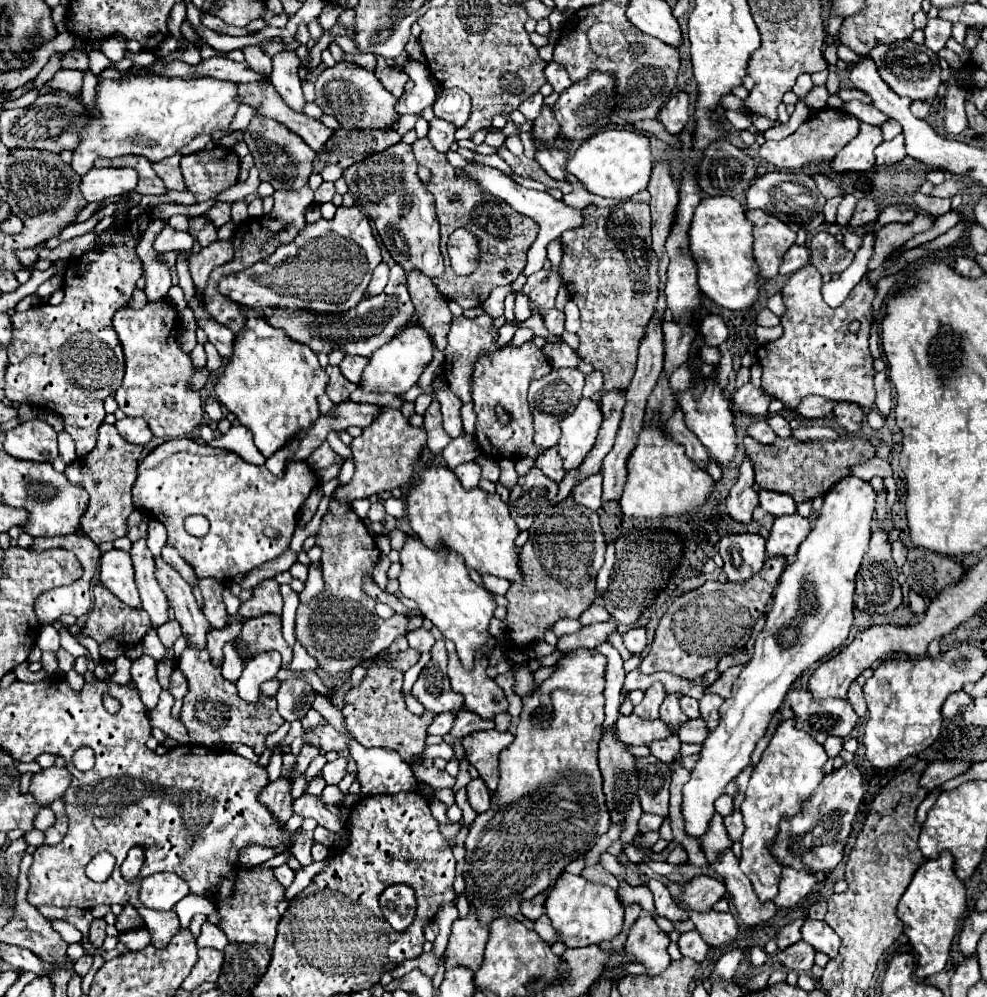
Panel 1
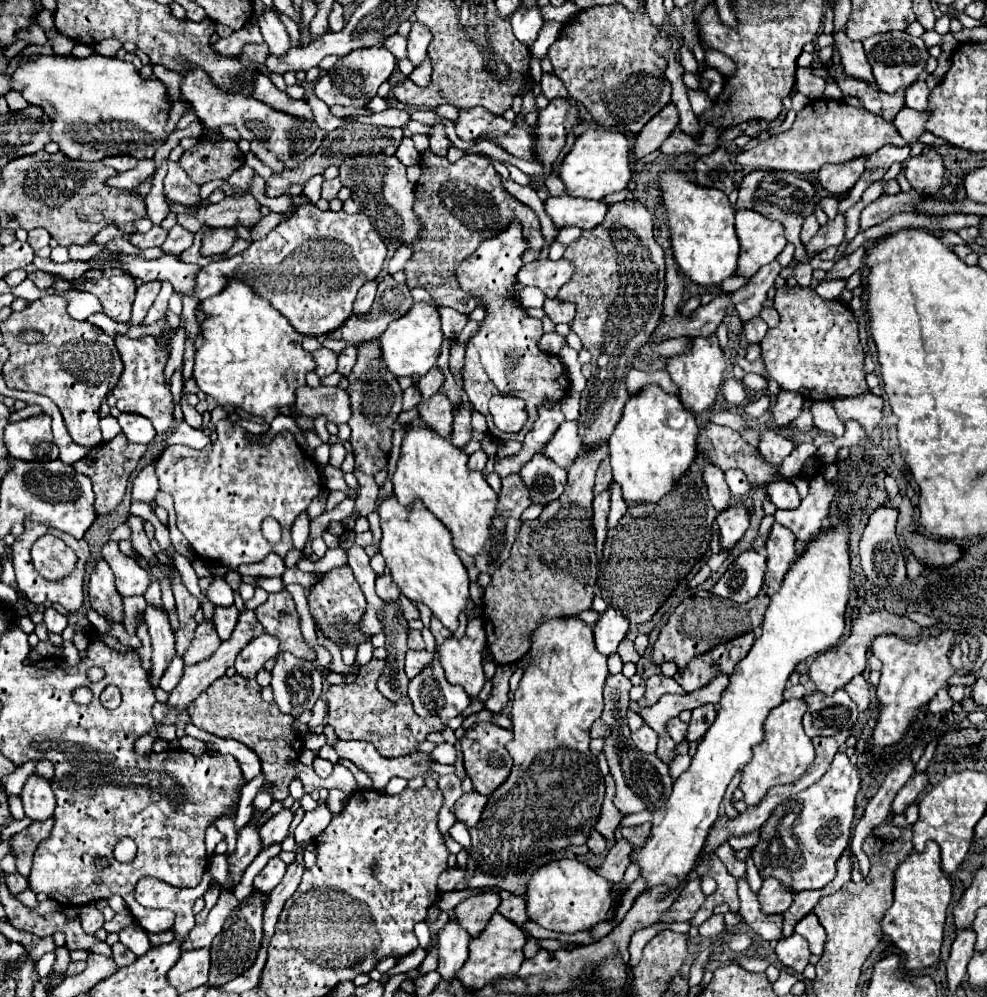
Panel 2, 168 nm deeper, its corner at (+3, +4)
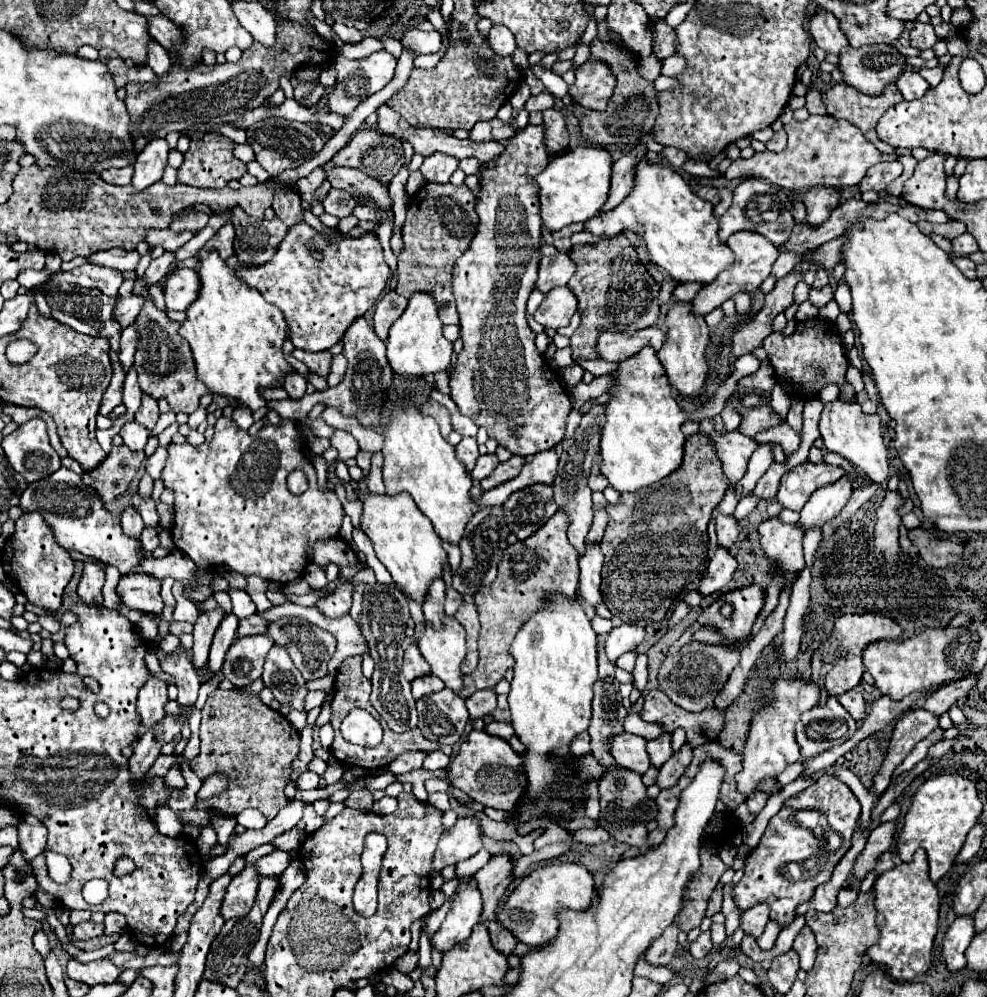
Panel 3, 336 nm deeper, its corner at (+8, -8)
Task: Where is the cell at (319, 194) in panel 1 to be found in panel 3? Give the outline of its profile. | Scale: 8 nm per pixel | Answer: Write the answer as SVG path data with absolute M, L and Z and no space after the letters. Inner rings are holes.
M330 190L330 194L324 198L322 202L324 210L336 218L346 218L352 214L352 210L358 206L356 198L350 196L348 192L342 192L342 190Z

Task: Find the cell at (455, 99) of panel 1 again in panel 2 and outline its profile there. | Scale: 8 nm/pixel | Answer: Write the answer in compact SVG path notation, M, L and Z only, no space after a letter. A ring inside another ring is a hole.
M475 106L471 110L459 108L459 116L453 124L455 124L457 136L465 142L473 140L473 138L477 138L477 136L481 136L483 132L489 132L489 130L507 132L507 130L513 128L513 122L507 122L503 116L493 116L491 112L487 112L481 106Z

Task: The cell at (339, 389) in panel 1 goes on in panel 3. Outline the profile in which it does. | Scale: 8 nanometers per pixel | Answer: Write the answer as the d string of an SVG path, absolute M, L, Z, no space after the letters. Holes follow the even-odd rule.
M294 350L292 356L296 356L300 362L304 362L312 372L320 374L322 378L328 376L330 372L330 362L332 362L332 354L326 350L326 352L316 352L316 354L308 354L308 352L302 352L302 350Z

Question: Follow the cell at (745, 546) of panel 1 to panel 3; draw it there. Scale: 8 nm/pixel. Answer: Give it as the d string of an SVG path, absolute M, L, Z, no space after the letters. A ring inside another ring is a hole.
M758 586L734 590L712 602L712 606L708 606L698 616L698 624L714 628L722 636L724 648L738 650L750 638L754 620L762 610L762 604L764 604L764 594ZM724 604L732 606L730 618L724 618L720 612Z

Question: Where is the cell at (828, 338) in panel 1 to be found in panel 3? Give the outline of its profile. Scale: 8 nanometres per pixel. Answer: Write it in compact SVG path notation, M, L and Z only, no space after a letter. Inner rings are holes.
M812 318L806 322L798 322L792 336L782 336L782 332L772 332L764 340L764 350L768 352L768 360L772 362L776 376L786 380L798 396L806 396L806 392L818 392L826 384L838 384L840 386L840 398L854 398L852 386L844 380L848 358L842 348L842 338L836 328L836 324Z

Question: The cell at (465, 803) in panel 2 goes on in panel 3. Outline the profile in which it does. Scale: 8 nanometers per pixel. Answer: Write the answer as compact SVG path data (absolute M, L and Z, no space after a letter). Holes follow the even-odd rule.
M458 818L458 822L440 836L438 848L434 852L432 874L440 872L450 864L456 866L460 860L474 856L480 848L482 848L482 836L478 822L472 818Z

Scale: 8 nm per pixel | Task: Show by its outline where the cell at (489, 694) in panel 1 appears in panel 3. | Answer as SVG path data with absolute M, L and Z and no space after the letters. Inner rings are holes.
M444 616L442 628L434 630L424 620L424 632L418 638L418 648L432 666L432 674L438 676L446 688L458 694L462 688L460 664L466 656L466 632L460 622L452 616Z

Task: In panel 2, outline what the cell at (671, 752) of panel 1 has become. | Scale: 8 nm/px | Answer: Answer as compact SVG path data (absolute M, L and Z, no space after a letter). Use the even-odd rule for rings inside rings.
M643 726L637 732L633 732L631 738L641 752L655 752L657 748L657 732L651 730L649 726Z

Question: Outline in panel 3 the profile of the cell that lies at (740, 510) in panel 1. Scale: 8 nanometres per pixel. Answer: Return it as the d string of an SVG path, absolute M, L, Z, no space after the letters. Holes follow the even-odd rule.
M724 548L716 550L712 560L708 562L706 576L700 580L698 592L702 596L710 596L714 592L720 592L732 580L734 570L736 570L736 558Z

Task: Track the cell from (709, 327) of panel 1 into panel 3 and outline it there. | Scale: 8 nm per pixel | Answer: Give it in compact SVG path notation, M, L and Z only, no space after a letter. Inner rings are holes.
M654 326L644 328L642 332L604 332L598 338L596 352L598 352L600 360L620 362L620 360L626 360L628 356L636 354L638 350L642 350L646 344L660 350L664 340L666 340L666 332L662 332Z

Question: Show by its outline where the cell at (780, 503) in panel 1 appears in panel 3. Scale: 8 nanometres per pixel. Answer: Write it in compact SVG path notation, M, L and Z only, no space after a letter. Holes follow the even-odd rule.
M804 462L800 466L790 468L786 476L782 476L782 484L776 500L784 504L784 508L800 510L814 490L836 482L844 474L846 472L840 466L830 466L826 462L820 462L820 464Z

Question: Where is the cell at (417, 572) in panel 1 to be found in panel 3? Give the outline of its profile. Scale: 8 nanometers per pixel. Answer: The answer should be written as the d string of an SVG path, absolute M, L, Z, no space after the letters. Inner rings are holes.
M400 492L398 496L366 494L362 496L362 504L364 508L360 528L372 540L378 560L392 574L392 580L402 586L406 596L422 604L428 592L428 584L442 576L442 568L448 562L440 536L434 532L430 520L416 508L408 492Z

